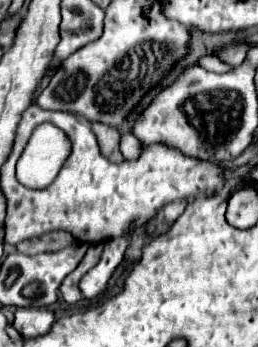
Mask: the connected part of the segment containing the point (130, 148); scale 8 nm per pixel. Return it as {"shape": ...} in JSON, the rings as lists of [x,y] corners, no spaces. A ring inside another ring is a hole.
{"shape":[[[126,132],[126,134],[120,134],[120,150],[124,154],[124,158],[138,158],[138,152],[140,152],[140,140],[132,134],[132,132]]]}

